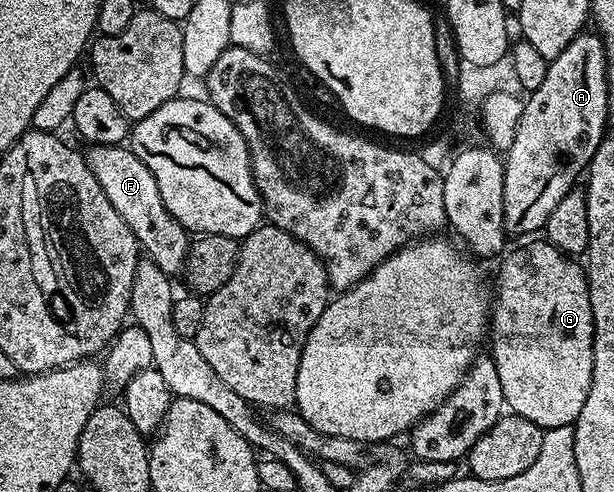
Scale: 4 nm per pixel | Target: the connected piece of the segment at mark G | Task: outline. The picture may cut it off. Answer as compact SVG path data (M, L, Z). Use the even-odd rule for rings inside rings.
M546 241L531 243L528 247L523 247L520 251L515 251L511 256L509 255L502 260L504 263L499 267L499 284L493 287L493 306L489 320L489 347L491 343L489 354L492 361L497 365L497 377L501 377L504 404L514 414L520 415L524 419L533 422L534 425L544 429L572 425L575 418L581 413L581 408L585 406L585 397L589 397L589 385L593 385L593 337L595 336L595 326L593 325L593 305L589 301L587 276L584 268L580 264L579 267L575 264L578 262L572 256L563 254L552 243Z

